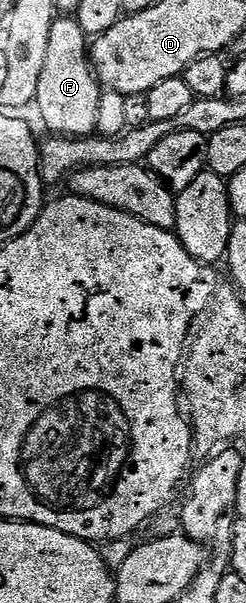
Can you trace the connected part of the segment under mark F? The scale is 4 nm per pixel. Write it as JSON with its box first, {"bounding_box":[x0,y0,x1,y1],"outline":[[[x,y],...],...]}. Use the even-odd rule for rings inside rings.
{"bounding_box":[36,16,104,138],"outline":[[[58,16],[48,36],[48,52],[40,72],[40,88],[36,99],[38,114],[54,136],[84,138],[96,131],[96,112],[100,112],[100,96],[104,93],[90,64],[88,35],[77,17]]]}

